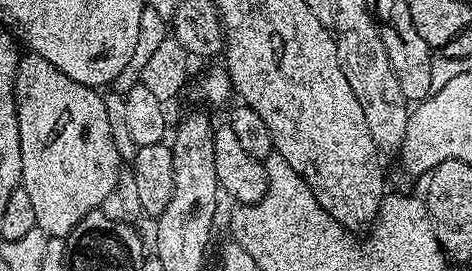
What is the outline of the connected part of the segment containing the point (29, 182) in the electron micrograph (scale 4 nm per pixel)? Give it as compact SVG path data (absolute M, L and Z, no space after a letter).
M36 52L21 55L16 68L16 113L18 134L22 146L21 185L30 194L34 205L36 226L45 236L68 237L70 230L86 218L86 214L97 211L103 205L104 196L114 191L122 161L118 150L112 147L110 118L106 118L104 97L97 89L88 88L74 78L66 78L54 62L46 62Z

